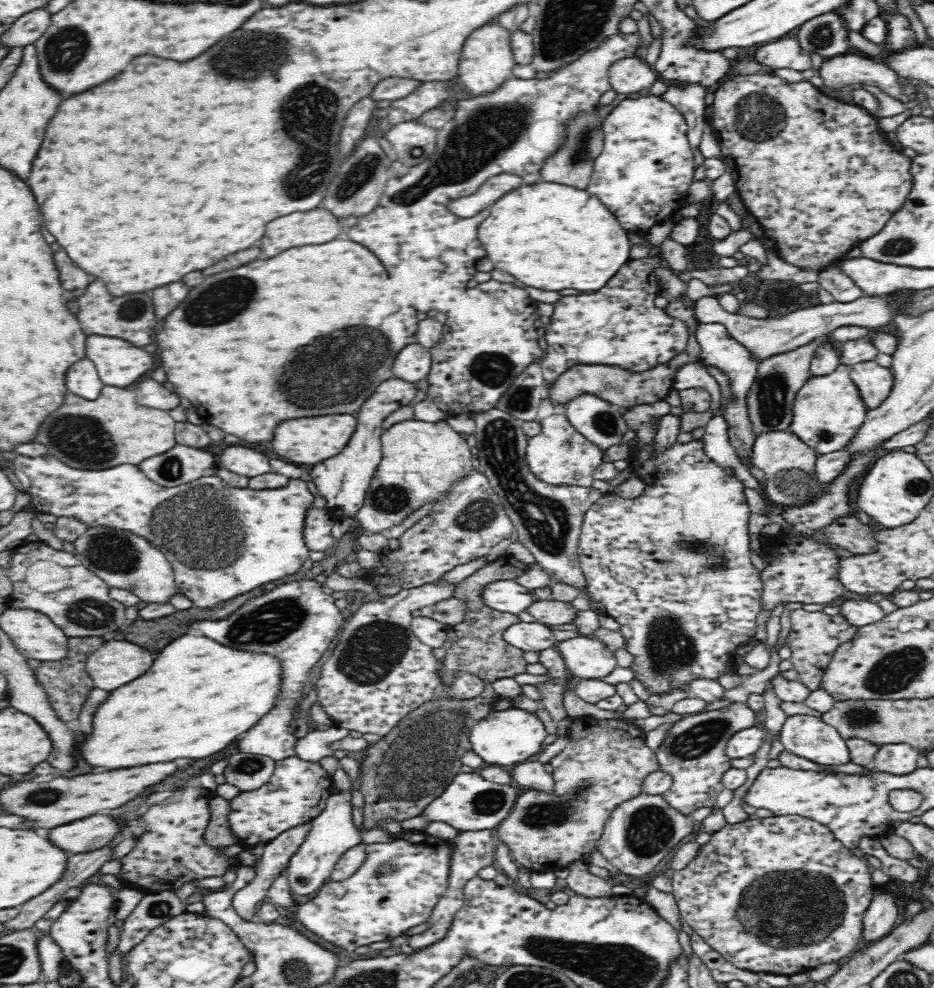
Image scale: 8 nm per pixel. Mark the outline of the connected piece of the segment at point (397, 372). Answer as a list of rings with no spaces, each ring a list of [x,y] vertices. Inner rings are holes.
[[[420,343],[407,344],[393,361],[393,376],[418,383],[430,374],[432,352]]]

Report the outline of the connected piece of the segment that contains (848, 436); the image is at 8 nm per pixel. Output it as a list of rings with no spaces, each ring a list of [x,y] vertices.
[[[841,364],[826,376],[811,376],[794,399],[793,421],[788,430],[818,455],[845,449],[858,434],[870,410],[851,379],[850,370],[851,366]]]

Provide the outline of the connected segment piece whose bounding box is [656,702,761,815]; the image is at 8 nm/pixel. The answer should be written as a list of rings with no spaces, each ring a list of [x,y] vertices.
[[[732,702],[723,708],[692,714],[675,722],[664,744],[656,750],[660,771],[674,779],[670,790],[663,794],[666,802],[688,815],[702,806],[714,807],[716,798],[725,788],[722,778],[731,768],[730,758],[725,753],[728,740],[736,732],[757,725],[761,725],[760,718],[747,702]]]

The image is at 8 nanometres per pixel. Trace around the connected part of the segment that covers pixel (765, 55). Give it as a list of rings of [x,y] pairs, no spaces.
[[[793,34],[777,41],[765,43],[754,50],[755,59],[776,70],[778,68],[791,68],[802,72],[812,67],[814,59],[808,55],[794,38]]]

